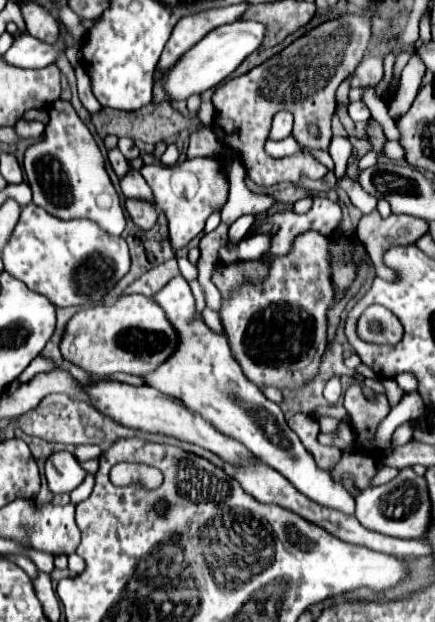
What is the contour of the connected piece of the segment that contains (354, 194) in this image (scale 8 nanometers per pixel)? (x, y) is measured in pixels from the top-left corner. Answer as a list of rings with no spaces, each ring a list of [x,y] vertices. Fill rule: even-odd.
[[[359,182],[356,185],[339,184],[339,187],[346,191],[353,205],[360,209],[364,215],[376,209],[377,199],[369,193],[366,193]]]

